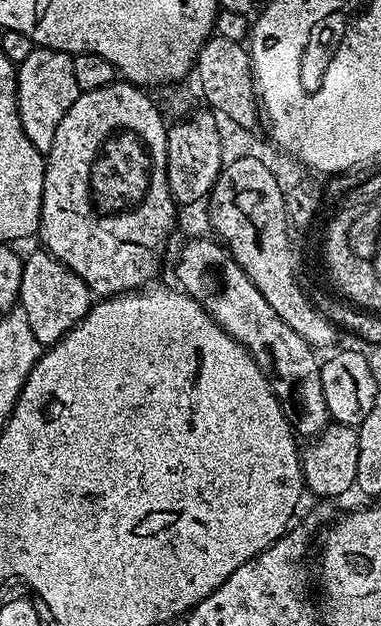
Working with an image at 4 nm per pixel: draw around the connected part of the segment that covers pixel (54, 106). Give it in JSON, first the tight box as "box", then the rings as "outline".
{"box":[16,46,81,153],"outline":[[[34,46],[31,57],[16,64],[16,69],[17,108],[23,131],[35,149],[47,153],[55,141],[55,129],[59,129],[59,121],[67,117],[67,109],[71,109],[81,95],[79,84],[75,82],[73,56],[67,51]]]}

